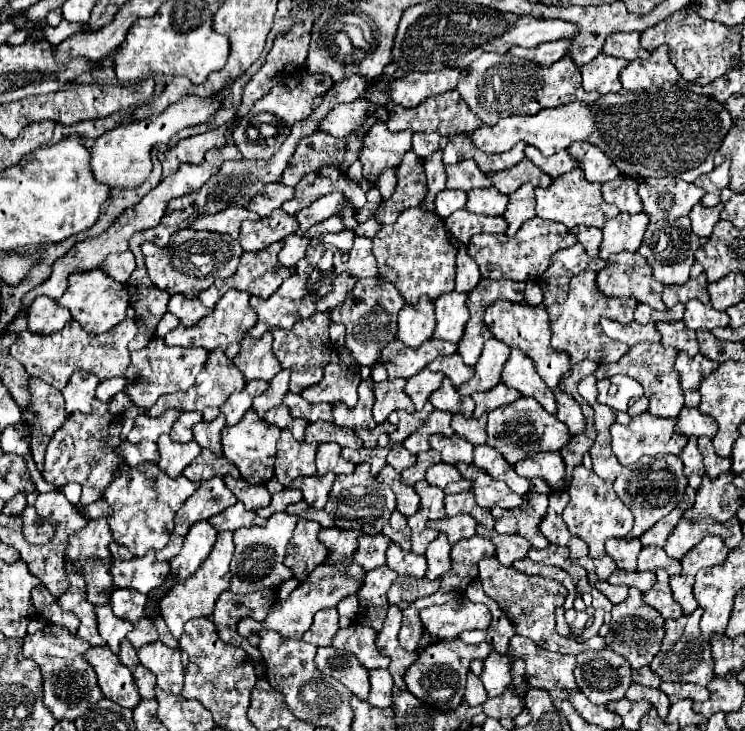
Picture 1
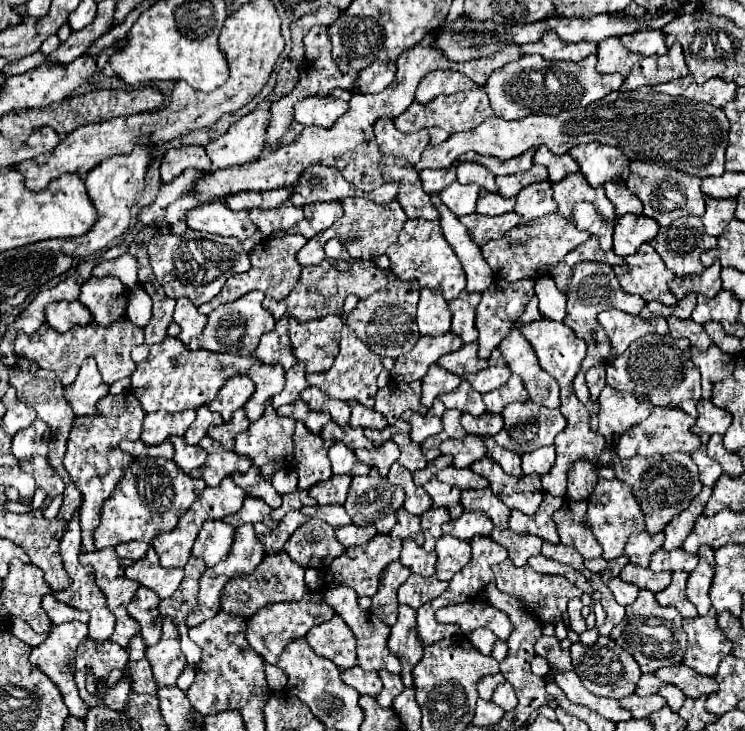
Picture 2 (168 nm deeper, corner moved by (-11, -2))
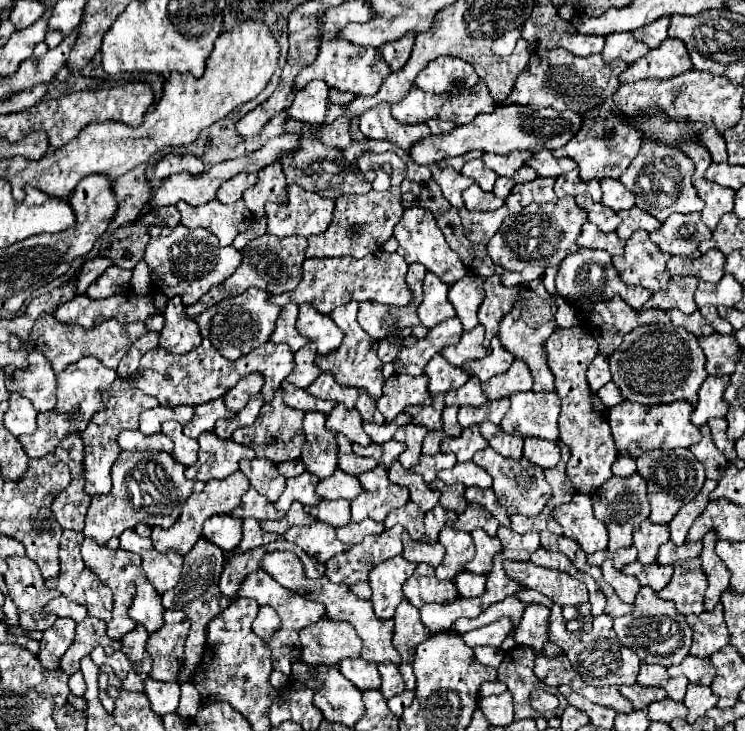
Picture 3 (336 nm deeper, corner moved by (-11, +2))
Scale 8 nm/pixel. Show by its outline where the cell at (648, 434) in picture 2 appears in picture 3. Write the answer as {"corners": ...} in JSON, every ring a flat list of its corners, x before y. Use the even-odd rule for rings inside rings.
{"corners":[[625,401,607,411,607,421,613,431,615,445,621,455,629,455,637,459,641,453,653,449,677,449,677,447,691,447,699,443,701,431,691,423,693,407,683,401,667,403,667,405,641,405]]}

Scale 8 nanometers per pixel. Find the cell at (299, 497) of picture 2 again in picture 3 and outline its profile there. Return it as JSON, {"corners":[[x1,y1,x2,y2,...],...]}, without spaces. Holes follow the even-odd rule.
{"corners":[[303,473,299,477,287,479,285,491,275,501,275,509,277,511,287,511,293,501,299,501,303,505,315,505,315,503,319,503,321,499,319,499,319,495,315,495,317,481,319,479,315,479,315,475,311,475,311,473]]}

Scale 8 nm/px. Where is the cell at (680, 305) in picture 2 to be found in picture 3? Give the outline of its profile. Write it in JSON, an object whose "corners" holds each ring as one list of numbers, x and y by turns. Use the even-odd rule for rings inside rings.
{"corners":[[687,275,687,277,671,277,669,281,669,287,665,291,659,291,661,293,661,303,667,305,665,311,669,309,679,309,681,313,693,313,697,309,695,301,693,301,693,293,695,293,695,287,697,287,697,281,695,277]]}

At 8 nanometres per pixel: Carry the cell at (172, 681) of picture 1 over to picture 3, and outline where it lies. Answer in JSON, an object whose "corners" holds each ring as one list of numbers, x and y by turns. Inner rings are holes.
{"corners":[[179,609,165,611,165,625,149,635,147,653,153,659,151,679,155,681,177,681,183,667,183,645,189,631,187,615]]}

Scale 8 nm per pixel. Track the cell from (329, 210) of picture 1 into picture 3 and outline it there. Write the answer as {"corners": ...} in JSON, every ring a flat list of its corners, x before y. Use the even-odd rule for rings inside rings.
{"corners":[[289,187,287,197,287,207,267,203,267,233,277,237,311,237,327,231,335,211,333,199,301,187]]}

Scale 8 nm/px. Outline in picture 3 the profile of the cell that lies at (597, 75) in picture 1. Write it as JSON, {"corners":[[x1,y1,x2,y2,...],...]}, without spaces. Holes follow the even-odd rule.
{"corners":[[611,33,605,37,603,61,611,63,615,59,623,59,625,63,633,63,649,51,641,41,635,41,631,33]]}

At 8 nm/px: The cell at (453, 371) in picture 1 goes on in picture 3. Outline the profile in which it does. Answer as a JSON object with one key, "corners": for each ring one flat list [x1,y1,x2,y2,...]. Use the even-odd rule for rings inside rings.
{"corners":[[477,325,473,331,465,331,461,343,457,343,455,347,445,347,441,351,441,355,451,363,451,365,463,365,465,361,475,361,481,359,485,355,485,347,481,345,485,337,483,325]]}

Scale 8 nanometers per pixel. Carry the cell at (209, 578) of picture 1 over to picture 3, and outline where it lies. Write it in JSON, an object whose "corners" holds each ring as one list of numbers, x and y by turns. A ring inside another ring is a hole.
{"corners":[[245,519,243,521,243,539,241,543,233,549,233,551,227,551,225,553,225,561,231,561,235,555,241,555,253,547,261,547,261,545,269,545,273,543,275,539,279,539,279,535,275,533,267,533,259,527,259,521,257,519]]}

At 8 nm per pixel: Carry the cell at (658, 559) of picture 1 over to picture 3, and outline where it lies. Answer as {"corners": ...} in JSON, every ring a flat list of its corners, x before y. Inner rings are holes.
{"corners":[[701,541,697,543,683,543,683,545,675,545,675,543,665,543,659,547,659,557,657,561,661,565,673,565,677,561,685,561,691,557,699,557,701,555]]}

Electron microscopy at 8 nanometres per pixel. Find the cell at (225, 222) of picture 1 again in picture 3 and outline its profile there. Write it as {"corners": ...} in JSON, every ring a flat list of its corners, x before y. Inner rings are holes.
{"corners":[[213,199,207,205,191,207,187,203,177,203,179,213,181,213,181,223,187,227,203,227,211,231,213,235,219,237,219,243,231,245,233,239,247,231,255,217,247,211,245,203,233,203,233,205,223,205,217,199]]}

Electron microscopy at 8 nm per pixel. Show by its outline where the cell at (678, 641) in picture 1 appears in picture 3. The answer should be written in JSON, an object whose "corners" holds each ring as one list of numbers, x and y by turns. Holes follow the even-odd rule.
{"corners":[[717,603,713,611,703,611,701,615,687,615,687,623,693,629,693,657,707,659,729,643,729,631,723,621,721,603]]}

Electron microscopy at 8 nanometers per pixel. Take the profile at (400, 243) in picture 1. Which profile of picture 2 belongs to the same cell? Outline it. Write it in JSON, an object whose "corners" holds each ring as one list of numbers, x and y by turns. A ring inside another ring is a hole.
{"corners":[[409,219,401,233,397,243,393,243,387,249,387,255,391,259,391,271,401,281,417,279,421,287,441,287,443,297,447,301,455,299,465,289,465,273,463,267,449,247,449,243,443,237,439,221,425,221,425,219]]}

